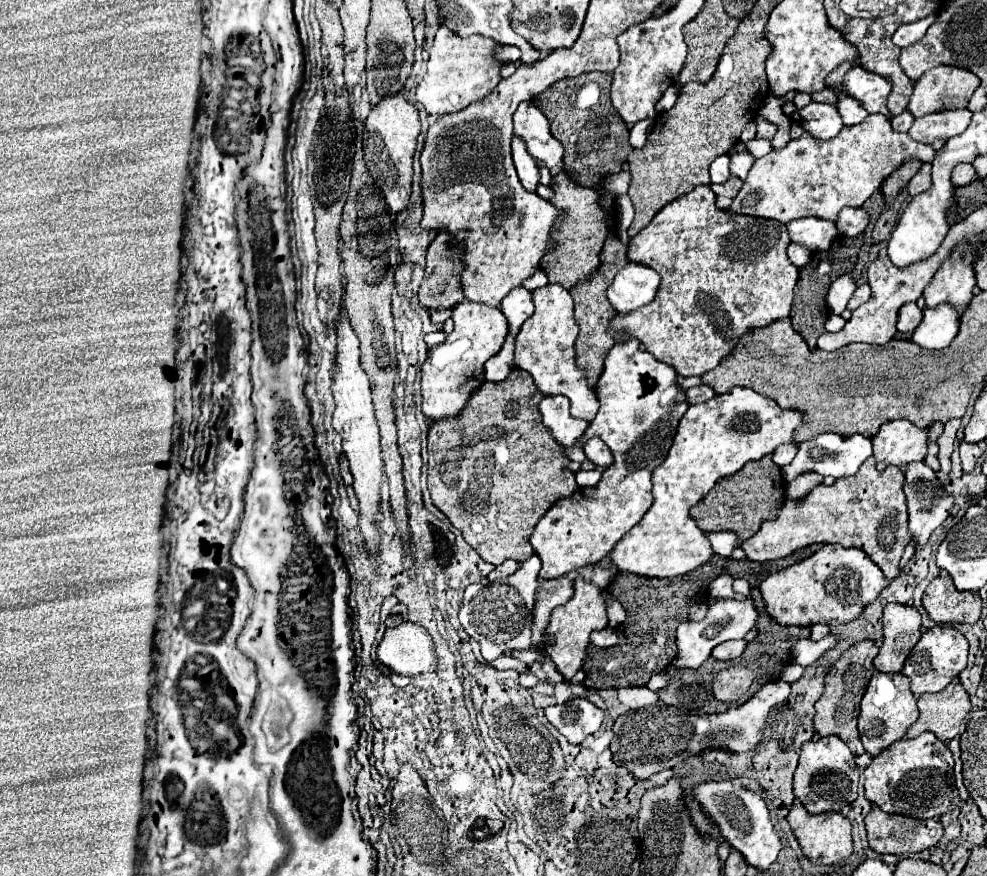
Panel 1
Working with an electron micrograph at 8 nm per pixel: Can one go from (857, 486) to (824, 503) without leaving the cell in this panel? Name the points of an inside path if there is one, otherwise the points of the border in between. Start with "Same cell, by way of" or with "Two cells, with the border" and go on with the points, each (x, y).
Same cell, by way of (840, 498)

